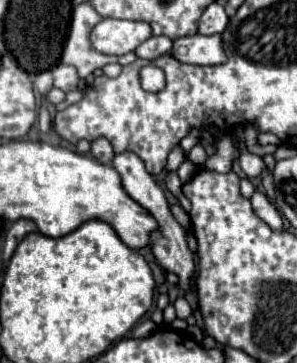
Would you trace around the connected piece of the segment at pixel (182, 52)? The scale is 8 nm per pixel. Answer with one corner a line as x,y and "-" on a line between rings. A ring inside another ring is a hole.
192,35
174,41
172,57
190,65
220,65
226,61
220,35

